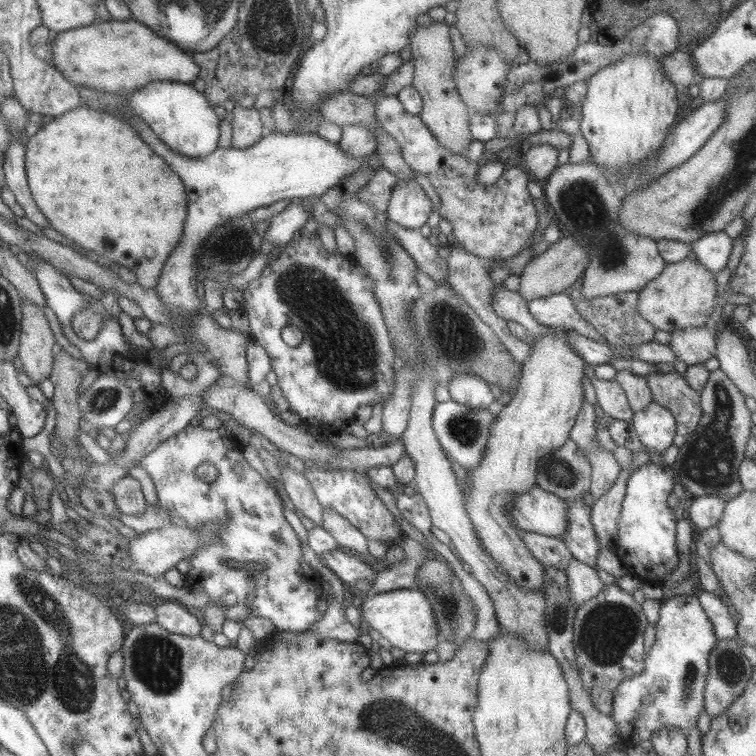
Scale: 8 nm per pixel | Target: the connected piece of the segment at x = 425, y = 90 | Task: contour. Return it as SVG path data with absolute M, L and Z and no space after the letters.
M437 21L427 27L416 25L408 44L414 64L412 85L422 98L422 109L418 115L425 128L431 132L443 148L456 155L462 154L472 141L468 123L470 112L463 99L458 95L454 83L455 61L448 26L445 22Z

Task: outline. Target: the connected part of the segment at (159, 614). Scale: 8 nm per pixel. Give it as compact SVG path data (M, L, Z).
M156 601L154 609L156 610L154 621L168 632L183 636L200 634L201 622L179 602Z

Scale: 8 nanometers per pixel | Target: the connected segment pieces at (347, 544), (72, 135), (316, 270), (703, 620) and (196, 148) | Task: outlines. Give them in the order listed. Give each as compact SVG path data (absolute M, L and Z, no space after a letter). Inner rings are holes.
M324 510L322 514L322 528L335 540L339 550L344 550L353 555L367 554L367 539L355 528L331 510Z
M82 104L29 133L24 169L31 197L51 229L69 242L131 270L139 286L153 287L165 260L182 239L187 197L177 174L137 136L129 123L111 112Z
M303 230L295 232L295 235L293 235L295 242L283 248L277 260L273 260L273 262L271 261L265 266L265 269L261 271L259 277L245 284L242 288L242 293L244 298L243 304L246 306L250 340L259 344L267 353L271 370L275 373L277 379L276 384L278 384L283 398L287 400L287 410L291 412L291 414L297 414L297 418L299 418L302 423L309 425L313 432L320 434L327 430L339 431L347 420L353 418L353 412L357 410L357 406L361 406L362 404L372 405L374 402L381 402L382 404L393 390L392 378L397 362L395 362L392 338L384 324L381 307L376 301L375 295L372 293L371 278L365 274L364 270L360 268L351 256L340 254L337 250L335 250L334 253L327 254L325 249L323 249L319 237L316 236L315 233L312 235L313 236L310 236L310 234L307 234ZM285 326L295 326L295 328L298 328L303 334L303 339L295 348L285 345L281 340L281 329L285 328Z
M675 595L662 603L654 624L653 644L644 652L643 671L631 676L629 680L621 680L612 692L613 708L609 719L615 723L615 733L625 748L635 747L641 740L650 741L651 735L660 728L672 727L686 732L690 726L696 726L697 717L704 711L703 693L708 673L708 656L716 641L708 616L701 610L697 597Z
M159 80L135 90L128 98L131 108L159 140L183 158L203 158L217 148L220 120L213 111L214 105L191 83Z

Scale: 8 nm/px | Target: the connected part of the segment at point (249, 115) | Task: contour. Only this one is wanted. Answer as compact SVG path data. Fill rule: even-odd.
M234 106L231 126L233 148L247 148L264 135L258 110L254 107L248 109Z

